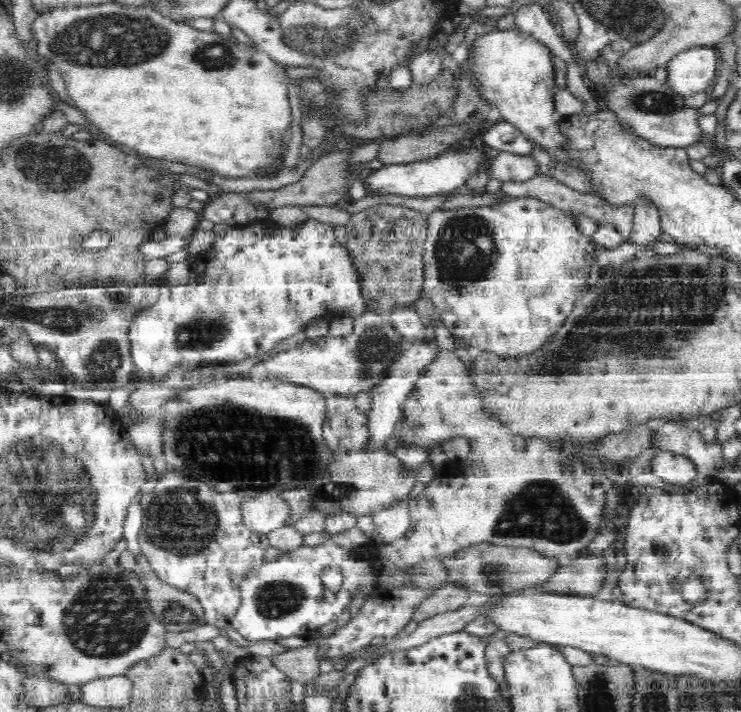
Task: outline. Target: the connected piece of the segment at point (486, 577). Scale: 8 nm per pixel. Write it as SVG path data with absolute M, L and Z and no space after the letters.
M484 541L462 549L452 558L443 560L443 563L451 572L452 582L462 584L468 590L494 596L519 592L524 588L542 584L558 570L564 560L565 558L558 556L542 554L528 546L504 546Z

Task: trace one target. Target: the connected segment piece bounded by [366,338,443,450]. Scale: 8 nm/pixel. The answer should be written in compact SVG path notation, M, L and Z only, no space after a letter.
M431 338L431 341L413 341L408 344L408 348L398 357L398 360L392 364L385 381L371 393L372 407L368 416L371 437L366 449L385 449L385 443L392 437L402 406L418 381L418 376L426 366L431 365L438 358L440 351L443 351L443 348L435 338Z

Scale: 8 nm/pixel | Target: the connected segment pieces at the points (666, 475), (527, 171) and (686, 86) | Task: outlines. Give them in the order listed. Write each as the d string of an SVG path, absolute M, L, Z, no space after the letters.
M662 450L651 461L652 471L657 476L677 486L688 484L698 476L696 466L690 458L671 451Z
M499 151L494 154L492 168L488 173L490 177L501 181L524 181L539 174L538 162L534 161L530 152L516 154Z
M696 46L686 50L669 62L666 81L678 94L688 96L704 91L716 76L719 58L717 46Z

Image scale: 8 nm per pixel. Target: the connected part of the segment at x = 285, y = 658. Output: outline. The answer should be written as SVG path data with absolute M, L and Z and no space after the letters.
M317 645L292 649L273 658L274 664L292 681L300 682L311 688L320 672L319 657L316 656Z

